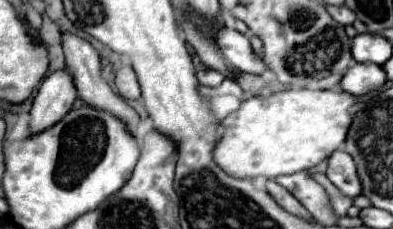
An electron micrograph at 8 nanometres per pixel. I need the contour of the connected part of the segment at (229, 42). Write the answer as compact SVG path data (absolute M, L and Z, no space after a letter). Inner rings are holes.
M222 26L216 30L214 40L216 40L222 56L226 56L226 62L232 68L236 68L238 72L250 72L250 74L264 72L264 68L266 68L264 62L252 54L250 42L244 34Z

